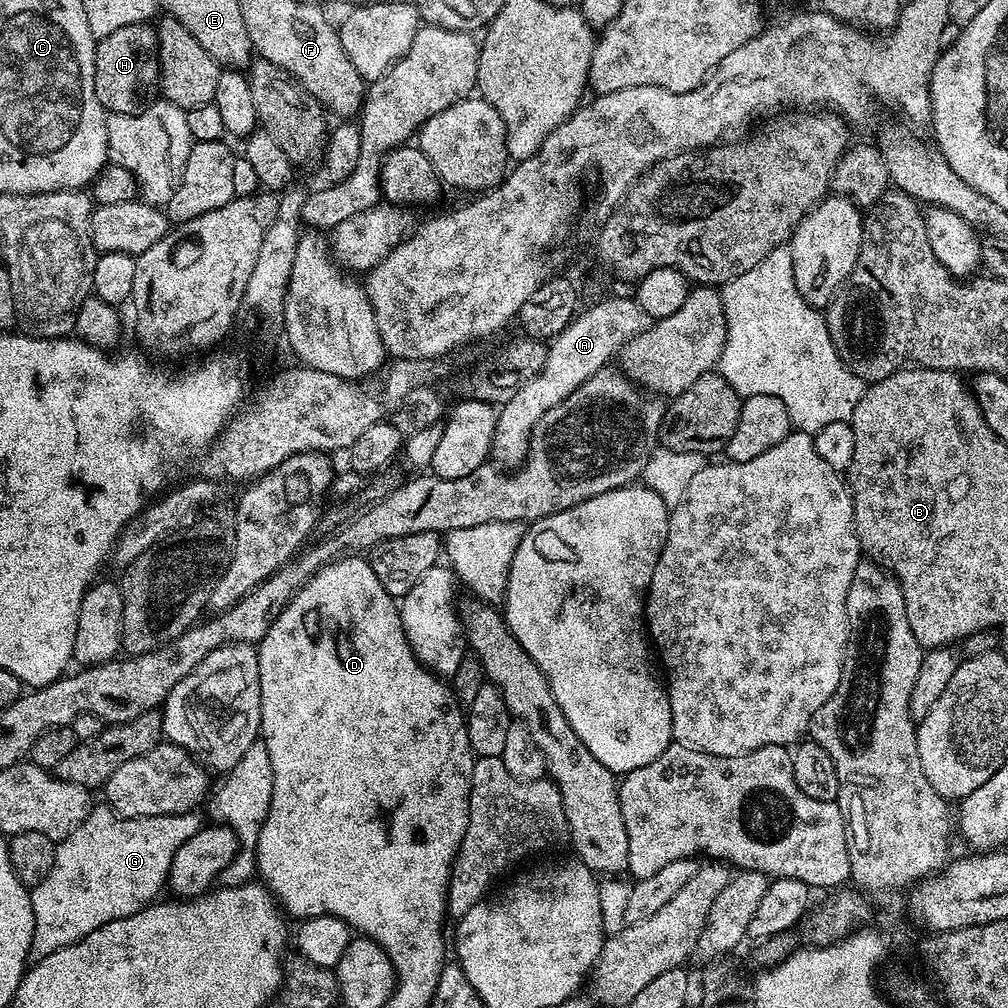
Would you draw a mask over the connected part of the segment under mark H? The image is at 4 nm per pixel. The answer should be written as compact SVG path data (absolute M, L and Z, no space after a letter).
M151 23L117 27L112 32L103 33L96 41L94 94L105 113L137 111L142 104L140 95L143 94L144 87L157 83L159 71L156 30Z

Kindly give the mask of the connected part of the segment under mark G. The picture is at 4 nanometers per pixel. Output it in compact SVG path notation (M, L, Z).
M107 806L93 807L76 829L56 844L51 870L40 884L31 889L30 903L34 910L31 959L38 961L46 958L46 954L54 954L54 950L62 950L62 946L70 946L76 940L86 938L86 934L98 930L98 926L126 918L153 903L161 895L159 892L165 891L168 871L178 846L182 846L186 838L194 838L194 834L200 831L200 814L193 810L169 816L125 818L117 816Z

